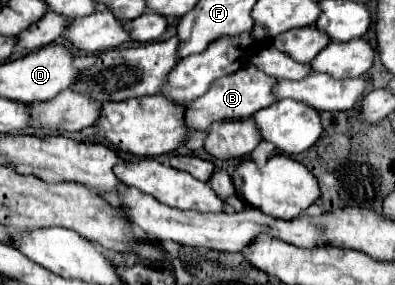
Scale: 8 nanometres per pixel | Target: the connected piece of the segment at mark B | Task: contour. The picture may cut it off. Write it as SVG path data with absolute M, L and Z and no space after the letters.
M244 66L244 68L236 70L230 76L214 80L206 94L202 94L194 102L186 104L184 124L190 130L208 130L210 124L218 122L218 120L244 120L244 118L250 118L254 112L258 112L258 108L266 108L266 104L276 102L274 96L272 96L274 84L276 84L276 80L266 76L264 72L258 72L258 68Z

